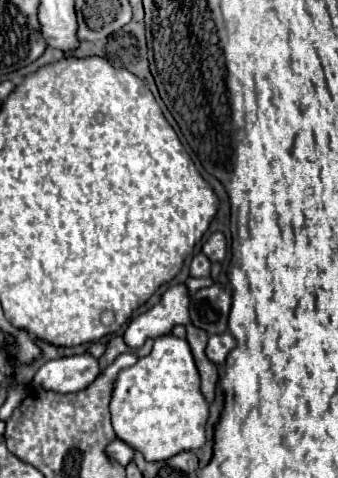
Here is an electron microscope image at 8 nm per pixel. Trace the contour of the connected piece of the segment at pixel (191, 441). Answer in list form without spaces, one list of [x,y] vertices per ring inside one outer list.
[[[172,334],[160,336],[148,356],[120,370],[110,402],[116,436],[142,452],[148,462],[162,462],[186,450],[198,450],[206,442],[208,402],[200,392],[200,376],[186,340]]]

